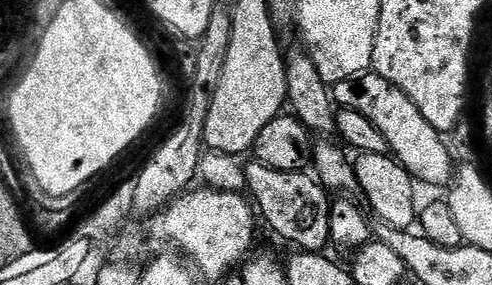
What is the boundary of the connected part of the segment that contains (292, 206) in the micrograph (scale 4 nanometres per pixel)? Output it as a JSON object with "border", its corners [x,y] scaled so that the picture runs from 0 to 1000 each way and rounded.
{"border":[[[514,561],[498,582],[498,621],[494,653],[500,653],[504,691],[518,712],[520,733],[539,761],[539,779],[573,835],[579,849],[589,849],[591,860],[604,863],[612,884],[652,884],[659,881],[661,860],[671,860],[673,839],[673,786],[669,782],[669,726],[673,719],[671,684],[663,663],[648,642],[642,621],[630,618],[620,604],[593,596],[591,604],[575,604],[561,596],[549,582],[539,582],[535,572]]]}

